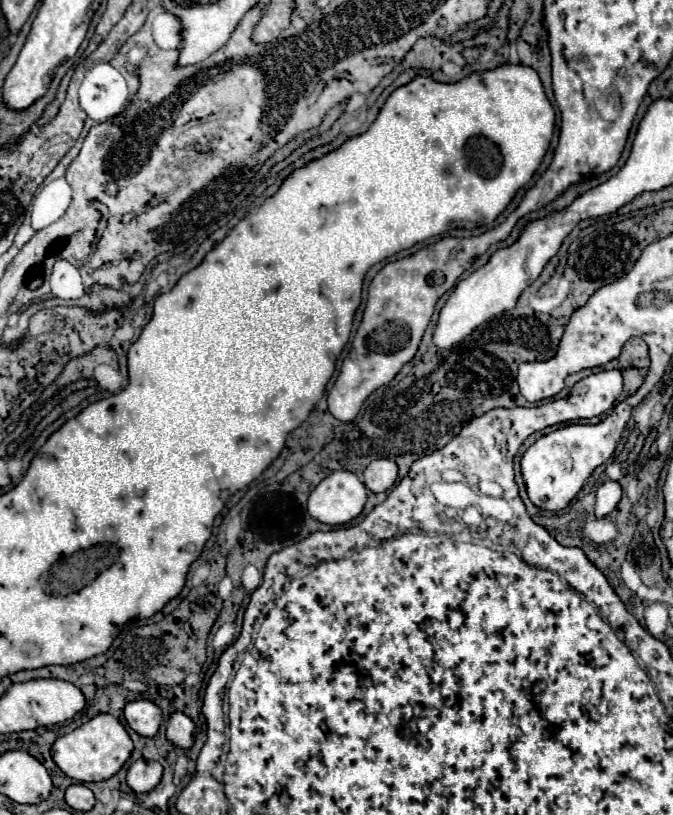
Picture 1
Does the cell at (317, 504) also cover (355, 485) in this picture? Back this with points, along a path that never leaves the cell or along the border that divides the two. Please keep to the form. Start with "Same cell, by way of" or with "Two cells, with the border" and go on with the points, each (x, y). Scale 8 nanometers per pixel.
Same cell, by way of (342, 509)

